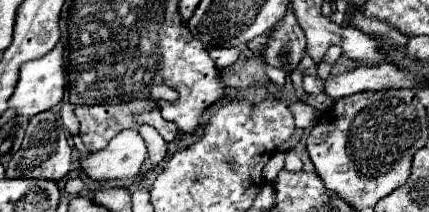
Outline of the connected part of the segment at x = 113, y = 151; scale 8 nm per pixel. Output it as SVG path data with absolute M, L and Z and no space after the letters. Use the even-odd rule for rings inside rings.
M136 131L118 133L108 147L78 155L80 167L94 181L132 179L146 159L146 143Z

